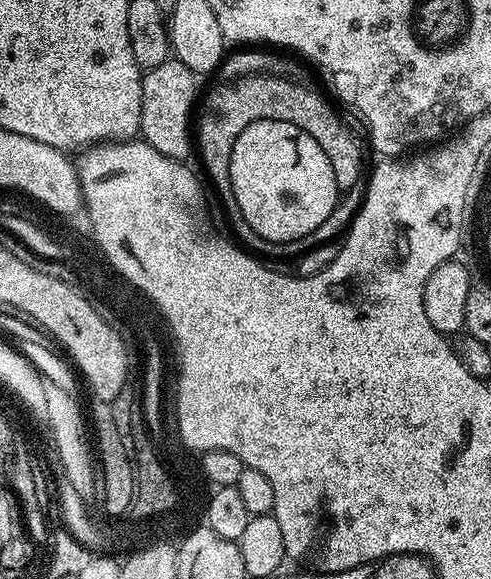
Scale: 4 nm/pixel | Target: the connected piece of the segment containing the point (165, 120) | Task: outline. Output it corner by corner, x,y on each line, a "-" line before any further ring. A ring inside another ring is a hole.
170,59
164,61
163,63
159,63
159,67
155,67
154,69
144,70
143,76
141,78
141,132
140,136
145,140
148,145
151,147
155,147
155,151
159,151
163,155
167,155
168,157
172,157
174,159
185,159
185,156
189,153
189,121
191,125
191,118
195,113
195,103
193,107
193,100
197,97
197,81
199,81
198,74
191,72
189,68
186,67
183,62
178,61
176,59

